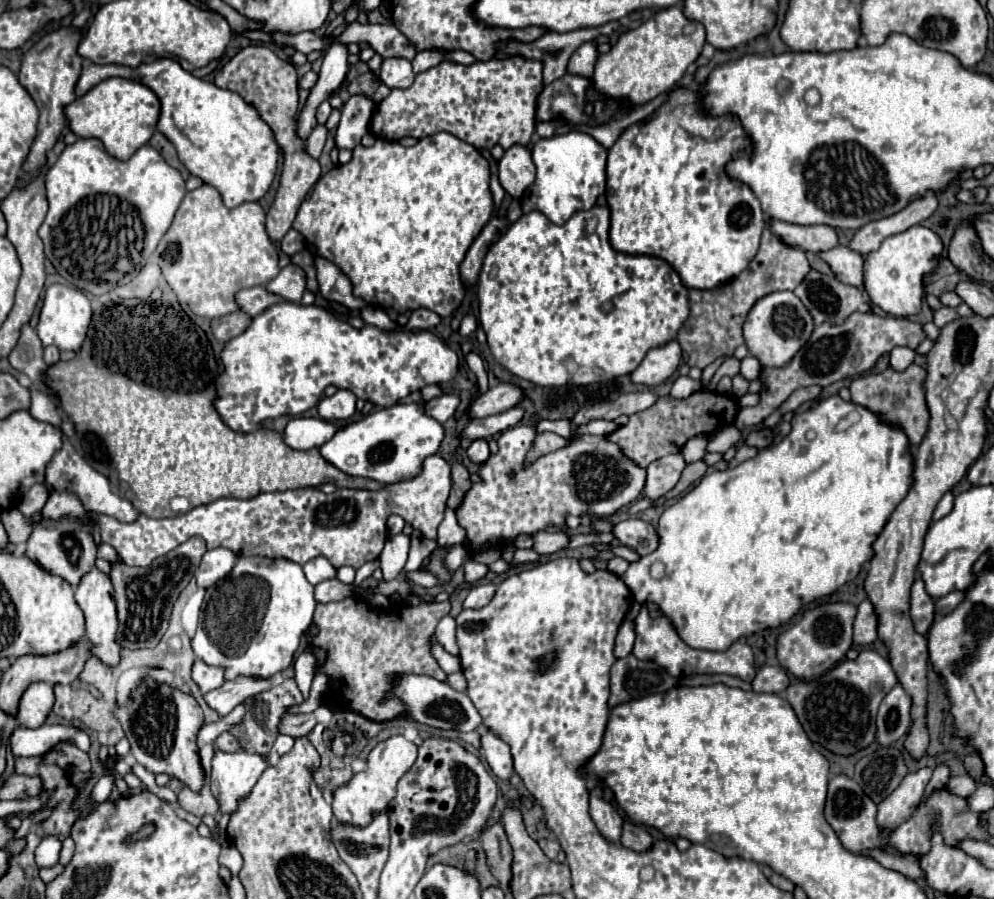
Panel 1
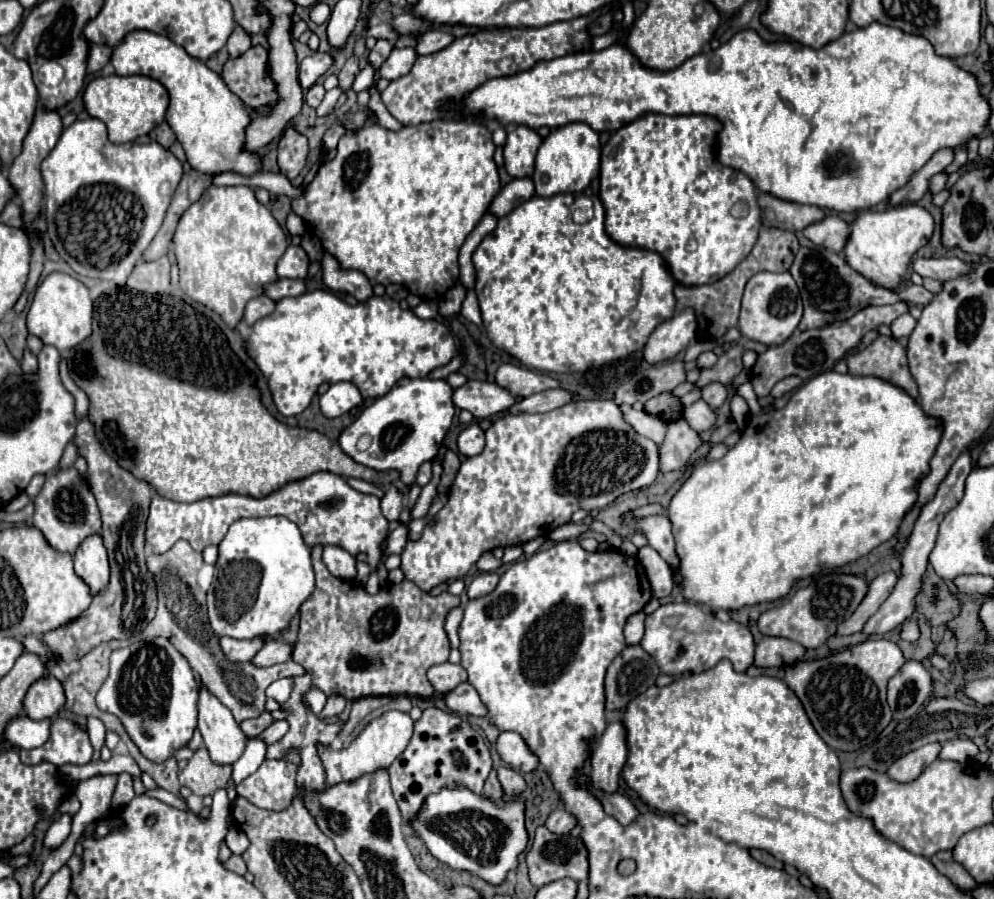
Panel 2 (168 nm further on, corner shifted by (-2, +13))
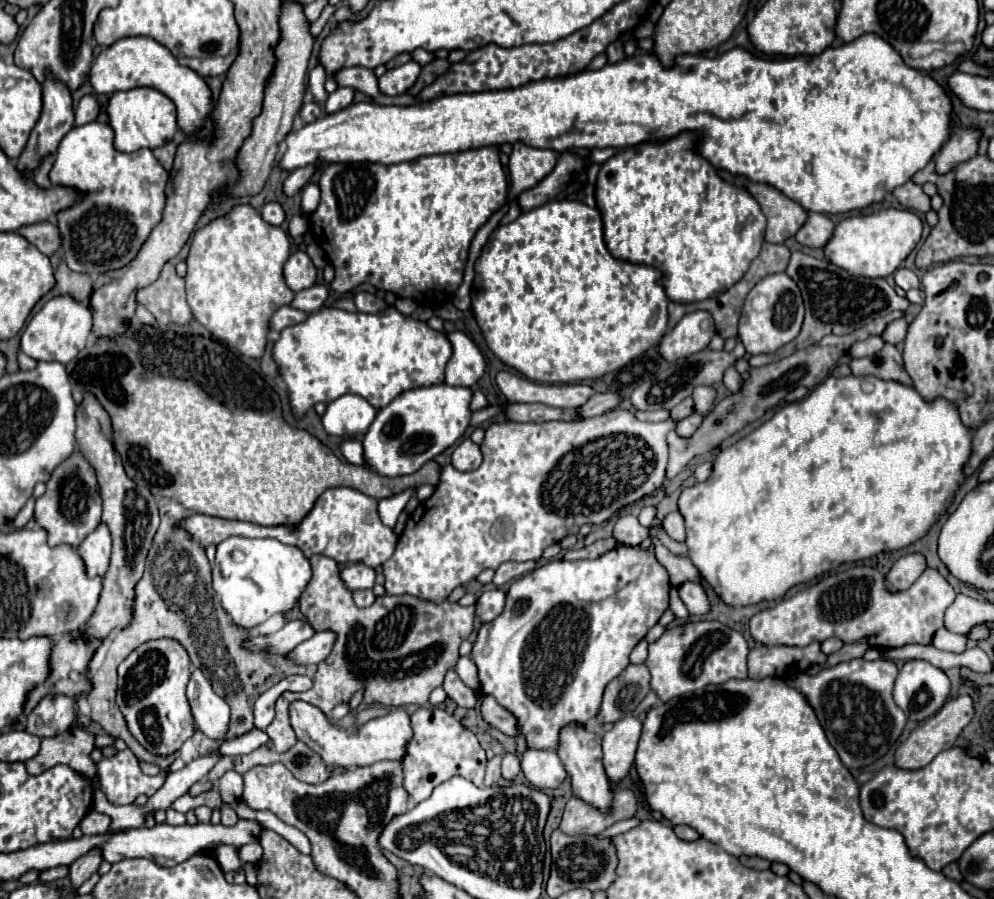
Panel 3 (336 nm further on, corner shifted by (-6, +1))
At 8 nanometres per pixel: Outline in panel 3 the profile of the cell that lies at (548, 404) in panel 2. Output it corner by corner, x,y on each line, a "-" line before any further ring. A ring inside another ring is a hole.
606,392
606,394
594,394
592,398
586,400
586,404
582,404
580,408
576,408
576,414
578,414
578,416
584,416
584,418
600,416
600,414
612,410
618,402
620,402
618,394
612,394
612,392

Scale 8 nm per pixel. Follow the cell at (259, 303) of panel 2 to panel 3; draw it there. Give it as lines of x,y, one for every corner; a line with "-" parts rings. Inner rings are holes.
282,306
282,308
278,308
278,310
272,314
272,318
268,320
268,326
270,326
270,330
280,332
280,330
284,330
286,326
292,326
292,324
302,322
304,318
306,318
306,314
304,314
302,310
294,310
294,308
290,308
290,306

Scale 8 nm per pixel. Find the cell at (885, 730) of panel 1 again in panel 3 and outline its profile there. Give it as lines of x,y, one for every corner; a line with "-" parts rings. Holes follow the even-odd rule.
910,660
898,674
894,700
906,718
924,722
936,714
950,692
948,676
926,660

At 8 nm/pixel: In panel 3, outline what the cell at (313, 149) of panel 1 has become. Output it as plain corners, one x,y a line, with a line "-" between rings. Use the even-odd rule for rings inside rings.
338,88
334,94
328,96
328,100
324,104
324,112
326,114
334,114
336,110
342,110
342,108
350,106
352,98
354,98
354,90
352,88

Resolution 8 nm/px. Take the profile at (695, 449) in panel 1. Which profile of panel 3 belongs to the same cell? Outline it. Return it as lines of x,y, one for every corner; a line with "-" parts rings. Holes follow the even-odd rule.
698,386
698,388
694,390
692,398
694,398
694,402
696,402
696,412
698,412
700,416
706,416
706,414
708,414
708,410
712,408
714,396
716,396
716,392
714,392
710,386

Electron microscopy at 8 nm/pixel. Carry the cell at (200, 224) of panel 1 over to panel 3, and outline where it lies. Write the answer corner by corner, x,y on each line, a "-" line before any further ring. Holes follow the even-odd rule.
250,204
234,206
226,216
214,218
204,228
196,230
190,242
190,254
186,258
186,296
194,318
204,324
218,340
236,348
240,354
260,358
266,346
268,318
280,308
292,302
294,292
288,290
282,278
282,266
290,256
290,242
280,226
272,226

